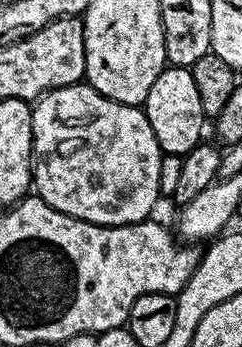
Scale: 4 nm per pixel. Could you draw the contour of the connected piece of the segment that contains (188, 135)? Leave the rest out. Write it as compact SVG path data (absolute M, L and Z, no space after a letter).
M165 67L164 72L158 74L154 86L150 86L150 94L146 94L142 107L150 122L150 130L154 130L154 138L158 138L161 153L183 158L201 143L200 135L204 132L206 117L202 110L202 98L198 98L198 86L194 86L189 69Z

